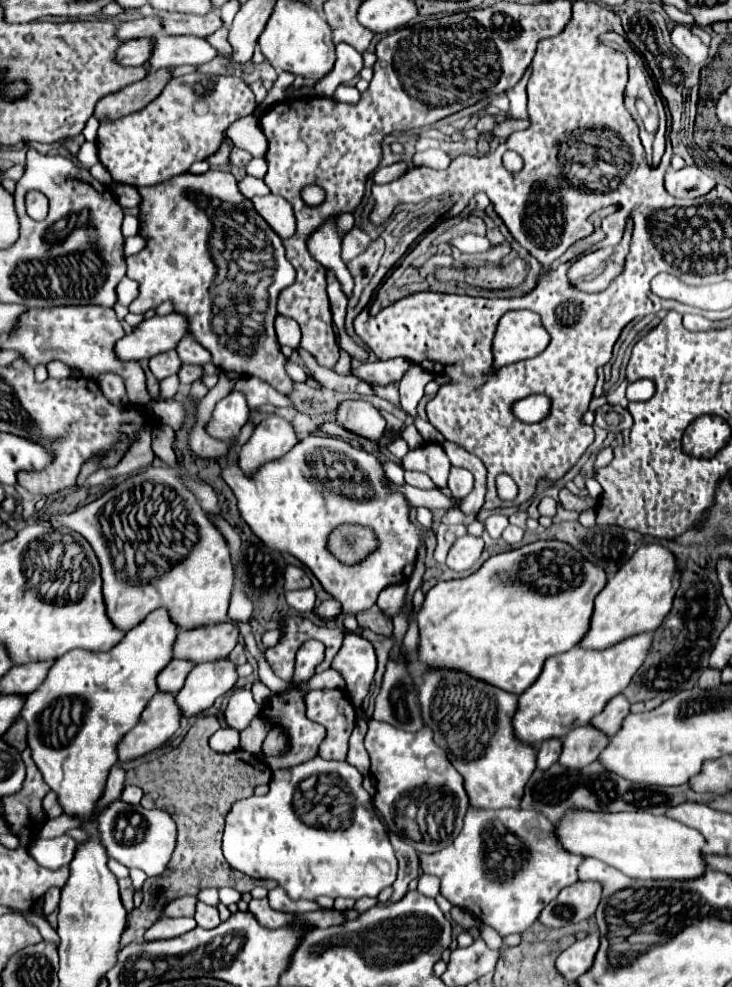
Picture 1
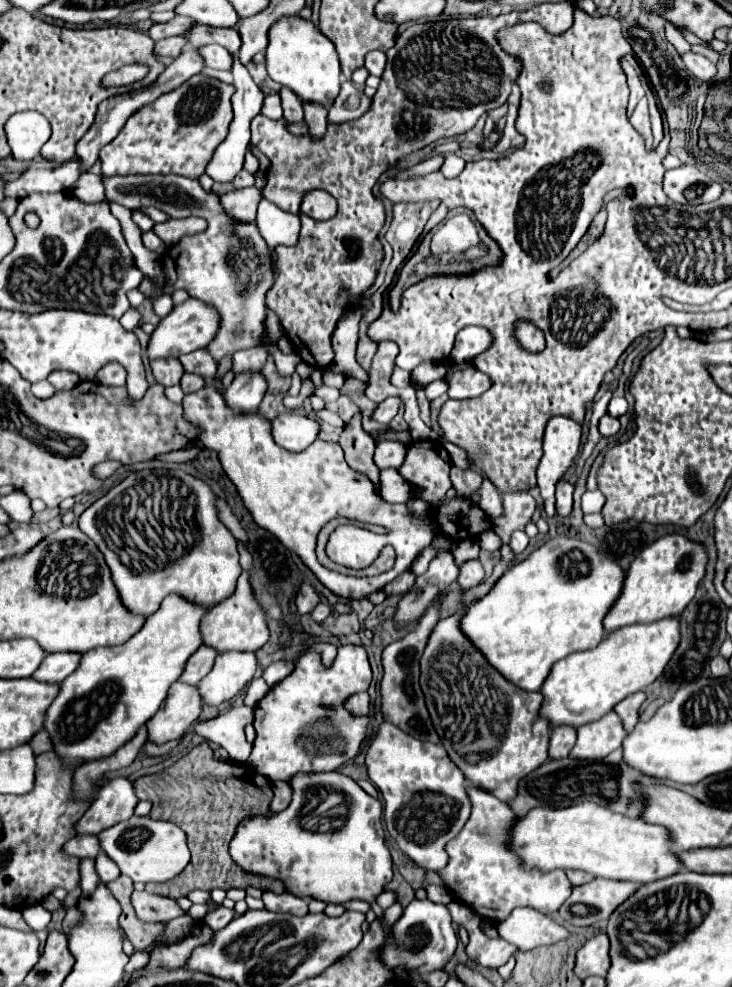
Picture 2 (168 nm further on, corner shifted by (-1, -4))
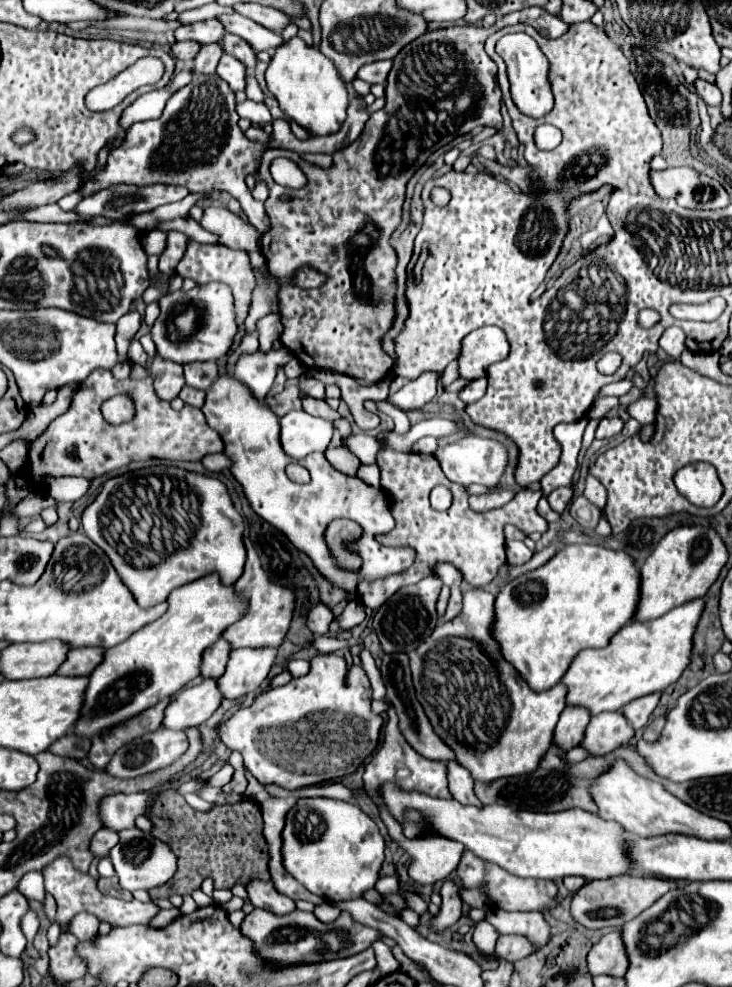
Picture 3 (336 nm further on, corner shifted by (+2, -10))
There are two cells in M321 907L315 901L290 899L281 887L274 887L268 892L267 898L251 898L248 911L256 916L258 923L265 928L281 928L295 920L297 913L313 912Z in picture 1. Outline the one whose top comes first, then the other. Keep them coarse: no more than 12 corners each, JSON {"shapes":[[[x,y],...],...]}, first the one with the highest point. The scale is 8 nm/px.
{"shapes":[[[281,887],[270,889],[274,910],[296,915],[321,907],[315,901],[290,899]],[[251,898],[248,911],[265,928],[281,928],[293,914],[272,909],[267,898]]]}

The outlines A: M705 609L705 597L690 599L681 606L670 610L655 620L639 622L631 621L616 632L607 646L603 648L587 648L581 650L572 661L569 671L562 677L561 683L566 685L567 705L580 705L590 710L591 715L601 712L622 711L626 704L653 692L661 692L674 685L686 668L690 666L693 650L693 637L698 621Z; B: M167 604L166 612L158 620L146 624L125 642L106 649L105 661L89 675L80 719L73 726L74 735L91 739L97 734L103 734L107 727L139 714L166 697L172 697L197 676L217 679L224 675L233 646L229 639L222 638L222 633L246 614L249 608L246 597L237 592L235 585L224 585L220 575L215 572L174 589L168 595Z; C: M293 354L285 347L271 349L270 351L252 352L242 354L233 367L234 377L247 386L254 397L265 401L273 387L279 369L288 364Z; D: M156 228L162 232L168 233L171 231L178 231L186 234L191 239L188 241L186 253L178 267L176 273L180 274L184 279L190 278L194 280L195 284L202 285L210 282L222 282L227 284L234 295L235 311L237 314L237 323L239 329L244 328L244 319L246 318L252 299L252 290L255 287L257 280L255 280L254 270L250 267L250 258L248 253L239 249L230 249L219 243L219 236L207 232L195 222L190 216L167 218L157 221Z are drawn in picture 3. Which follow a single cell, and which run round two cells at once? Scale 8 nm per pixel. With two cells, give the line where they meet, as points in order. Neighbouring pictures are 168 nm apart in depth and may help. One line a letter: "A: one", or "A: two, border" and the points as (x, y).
A: one
B: two, border (221, 637), (202, 653), (201, 675)
C: one
D: two, border (190, 239), (200, 243), (219, 244)

